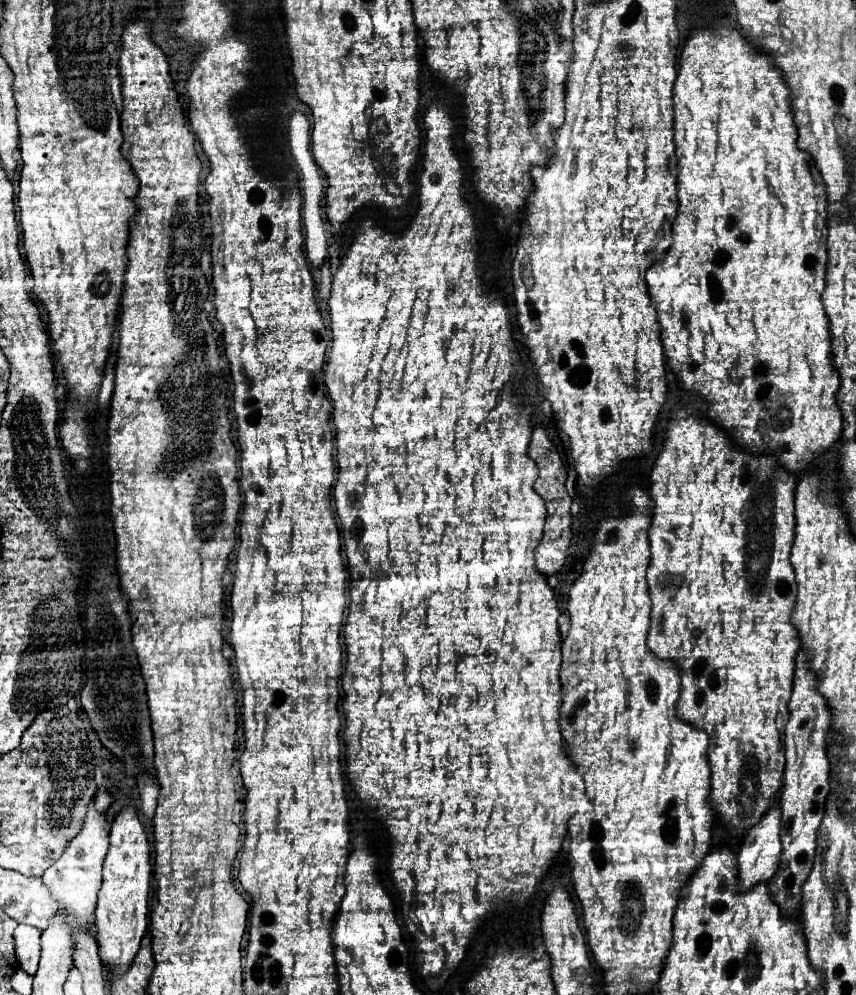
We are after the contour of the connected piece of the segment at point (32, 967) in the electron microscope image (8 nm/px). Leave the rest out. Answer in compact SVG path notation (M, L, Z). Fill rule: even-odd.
M19 924L13 932L15 953L18 966L33 976L38 968L41 956L41 932L33 926Z

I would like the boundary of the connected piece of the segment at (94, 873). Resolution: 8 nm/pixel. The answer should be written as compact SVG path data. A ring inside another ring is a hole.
M95 800L89 804L89 814L85 818L85 826L81 828L81 834L71 840L63 856L41 876L45 886L51 890L51 894L77 918L81 918L81 924L91 926L97 892L101 888L101 866L107 854L109 844L109 830L107 830L107 818L95 810Z

